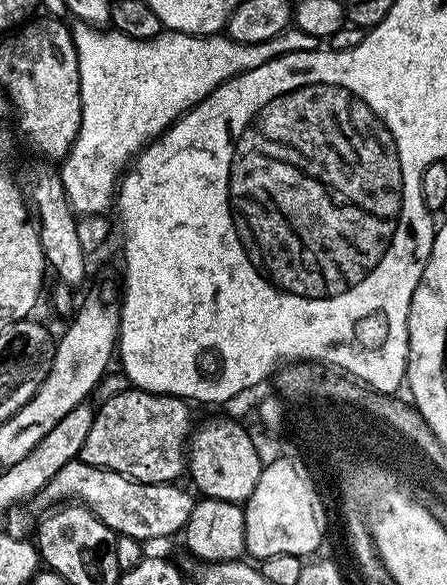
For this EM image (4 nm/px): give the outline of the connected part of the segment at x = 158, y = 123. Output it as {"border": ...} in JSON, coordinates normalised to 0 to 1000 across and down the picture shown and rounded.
{"border":[[[192,39],[170,44],[159,50],[159,65],[168,68],[177,103],[181,214],[150,267],[139,270],[141,289],[134,287],[130,297],[141,309],[145,333],[159,356],[177,368],[237,366],[251,356],[253,338],[262,330],[262,311],[286,277],[398,200],[461,169],[488,145],[503,144],[512,133],[566,115],[584,115],[584,108],[602,108],[615,97],[711,84],[718,77],[716,65],[682,60],[682,53],[658,46],[644,46],[635,56],[624,56],[611,67],[593,67],[593,74],[541,77],[506,60],[362,53],[342,65],[311,68],[260,53],[230,56],[239,53]]]}

